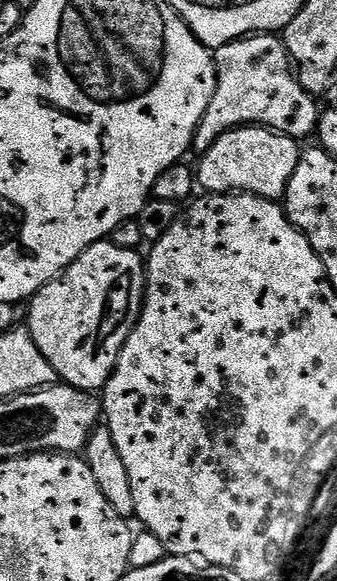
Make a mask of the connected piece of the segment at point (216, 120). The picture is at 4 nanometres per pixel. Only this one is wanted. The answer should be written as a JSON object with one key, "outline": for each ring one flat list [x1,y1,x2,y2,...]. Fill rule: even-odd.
{"outline":[[263,31,258,35,240,37,237,41,231,41,227,45,218,46,213,53,215,59,215,94,201,119,199,129,195,132,193,149,196,154,202,155,217,143,221,135,225,135,228,129,242,129,244,127,266,127,283,133,287,137,304,139,316,132,321,125,321,108,314,96,301,87,293,62,287,56,287,49,283,45,282,36,272,35]]}

